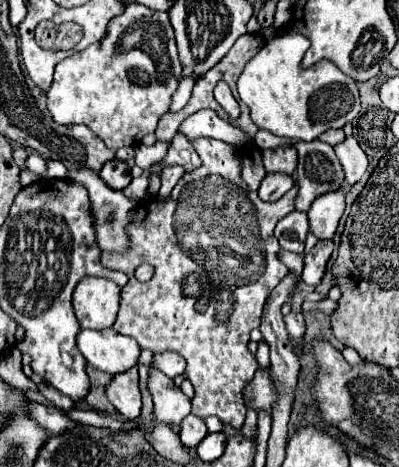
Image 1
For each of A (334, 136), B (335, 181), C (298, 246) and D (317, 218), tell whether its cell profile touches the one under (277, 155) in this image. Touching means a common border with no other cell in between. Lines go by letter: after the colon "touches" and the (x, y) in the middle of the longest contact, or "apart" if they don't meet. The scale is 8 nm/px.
A: apart
B: touches (297, 159)
C: apart
D: apart

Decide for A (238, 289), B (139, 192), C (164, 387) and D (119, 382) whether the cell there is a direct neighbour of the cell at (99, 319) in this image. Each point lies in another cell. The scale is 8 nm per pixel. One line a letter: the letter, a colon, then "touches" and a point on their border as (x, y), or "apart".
A: touches (118, 307)
B: apart
C: apart
D: apart

